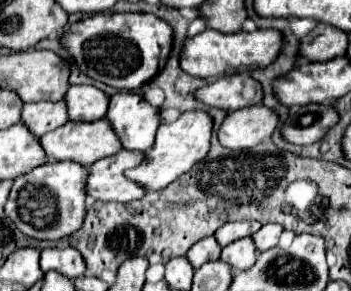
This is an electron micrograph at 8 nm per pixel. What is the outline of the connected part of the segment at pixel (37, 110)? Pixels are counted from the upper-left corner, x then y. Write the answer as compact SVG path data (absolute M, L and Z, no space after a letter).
M38 101L38 103L26 103L22 111L24 125L36 135L42 137L48 131L54 131L62 127L68 121L68 107L66 101Z

